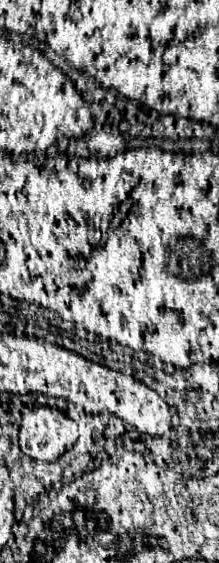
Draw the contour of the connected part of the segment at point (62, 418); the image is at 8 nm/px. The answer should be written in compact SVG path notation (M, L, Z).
M31 408L19 424L21 452L39 462L53 462L53 460L61 458L65 452L73 450L77 438L79 438L79 432L77 432L77 426L73 424L73 420L69 420L65 414L61 414L53 408Z

